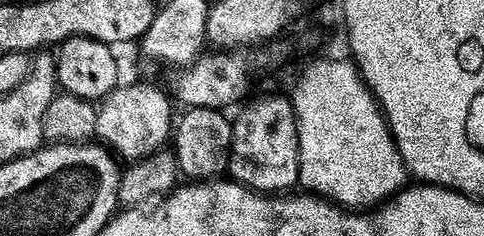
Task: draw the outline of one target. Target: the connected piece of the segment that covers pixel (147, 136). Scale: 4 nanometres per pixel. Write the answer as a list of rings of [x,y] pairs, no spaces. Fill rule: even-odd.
[[[125,83],[113,87],[97,104],[94,133],[119,160],[133,161],[155,155],[167,146],[172,135],[172,99],[154,83]]]

